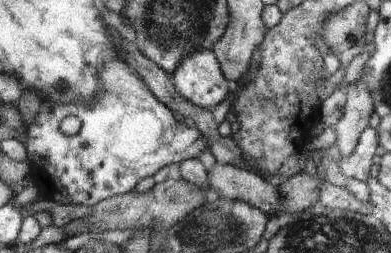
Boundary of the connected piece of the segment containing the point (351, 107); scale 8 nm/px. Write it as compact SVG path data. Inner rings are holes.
M363 72L357 77L357 82L348 84L347 102L341 120L335 128L336 147L341 158L345 158L355 150L359 136L369 127L369 118L373 113L373 98L369 94L367 84L363 82Z

